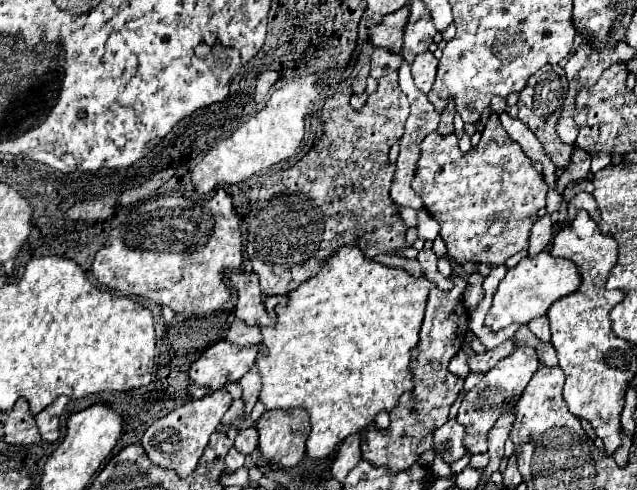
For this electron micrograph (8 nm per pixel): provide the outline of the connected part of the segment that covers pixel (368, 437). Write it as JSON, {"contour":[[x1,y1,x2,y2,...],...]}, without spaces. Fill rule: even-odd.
{"contour":[[451,274,449,280,453,280,453,288,451,290,433,288,429,298,427,298,425,320,423,320,423,326,421,326,421,340,411,352,411,368,409,370,413,374,413,390,411,390,413,398,401,398,399,400,399,404,391,410,391,424,389,424,389,428,381,430,381,428,377,428,375,422,371,422,361,434,363,460,371,462,373,466,383,466,387,470,405,470,405,468,413,466,417,462,419,454,423,454,425,450,433,448,433,430,437,430,439,426,443,426,447,422,449,408,455,402,455,398,459,396,459,392,463,390,463,380,453,376,447,370,447,364,459,352,459,348,463,346,467,330,469,330,469,316,467,316,467,310,463,306,463,290,465,290,467,282,463,278,459,278,459,276,455,276,455,274]]}

